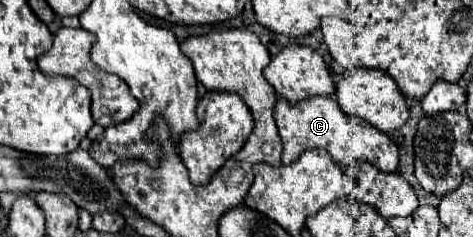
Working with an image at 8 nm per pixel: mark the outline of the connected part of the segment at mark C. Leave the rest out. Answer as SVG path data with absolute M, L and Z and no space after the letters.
M329 95L303 99L295 105L291 105L285 97L279 97L275 103L275 121L277 121L279 137L283 141L281 161L285 165L293 163L299 157L299 153L305 149L323 147L341 167L347 167L353 161L369 161L381 171L397 171L397 163L399 163L397 145L385 133L373 129L373 125L369 125L365 119L351 117L345 111L341 111L337 101Z

